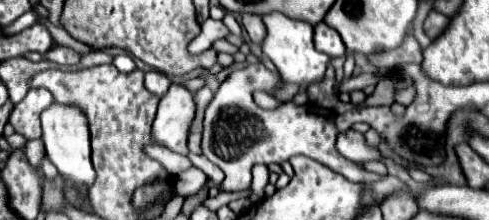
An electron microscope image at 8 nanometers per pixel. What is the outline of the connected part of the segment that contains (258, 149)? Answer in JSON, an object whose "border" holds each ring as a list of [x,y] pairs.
{"border":[[[263,63],[247,65],[233,71],[217,89],[213,101],[205,111],[205,131],[203,131],[203,155],[209,157],[215,165],[221,167],[225,179],[221,183],[223,191],[245,191],[251,187],[251,169],[253,165],[271,165],[289,161],[295,155],[311,157],[335,173],[341,173],[345,179],[355,183],[373,183],[383,179],[377,173],[365,171],[359,163],[345,159],[337,147],[337,127],[335,115],[315,103],[295,105],[281,103],[277,109],[261,109],[253,101],[253,91],[271,91],[277,85],[277,75],[271,73]]]}

